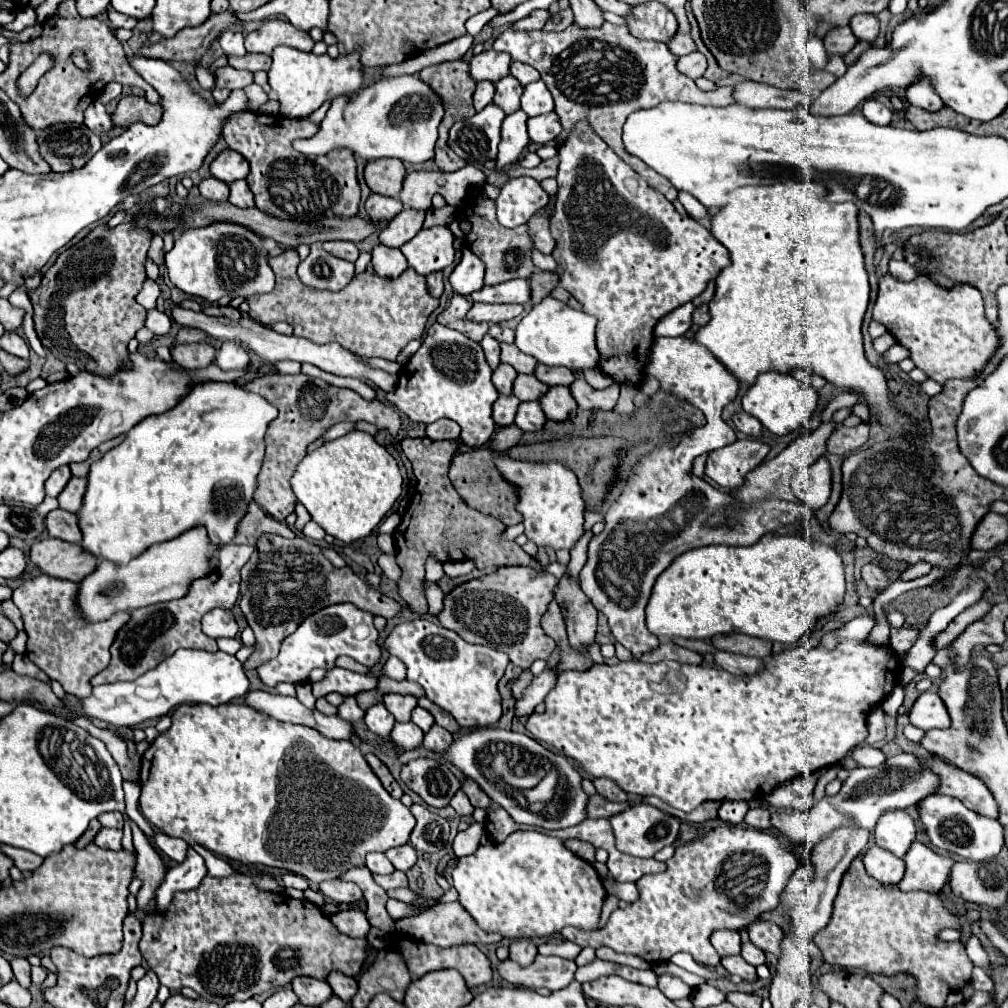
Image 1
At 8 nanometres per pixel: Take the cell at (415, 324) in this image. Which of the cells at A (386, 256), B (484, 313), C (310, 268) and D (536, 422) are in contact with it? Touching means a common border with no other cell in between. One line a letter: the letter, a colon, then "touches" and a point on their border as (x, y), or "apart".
A: touches (391, 277)
B: apart
C: touches (319, 288)
D: apart

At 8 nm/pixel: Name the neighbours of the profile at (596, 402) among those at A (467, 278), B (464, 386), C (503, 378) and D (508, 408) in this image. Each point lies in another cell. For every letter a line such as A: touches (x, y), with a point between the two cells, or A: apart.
A: apart
B: apart
C: apart
D: apart

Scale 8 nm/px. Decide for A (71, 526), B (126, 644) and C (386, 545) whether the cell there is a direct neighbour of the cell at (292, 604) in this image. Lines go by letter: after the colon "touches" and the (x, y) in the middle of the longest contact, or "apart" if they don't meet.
A: apart
B: touches (240, 574)
C: apart

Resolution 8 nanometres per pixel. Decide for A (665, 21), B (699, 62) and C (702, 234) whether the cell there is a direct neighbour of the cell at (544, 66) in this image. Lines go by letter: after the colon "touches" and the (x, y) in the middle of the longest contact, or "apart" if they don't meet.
A: touches (643, 38)
B: touches (682, 72)
C: touches (620, 156)

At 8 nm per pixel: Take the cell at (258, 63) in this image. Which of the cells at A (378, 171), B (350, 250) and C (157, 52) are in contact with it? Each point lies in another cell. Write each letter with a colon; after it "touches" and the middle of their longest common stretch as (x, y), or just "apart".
A: apart
B: apart
C: apart

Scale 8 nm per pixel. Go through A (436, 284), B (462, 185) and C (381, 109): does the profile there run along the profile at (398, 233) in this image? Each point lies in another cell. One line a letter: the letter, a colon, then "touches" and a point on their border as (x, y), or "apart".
A: apart
B: touches (415, 208)
C: apart

